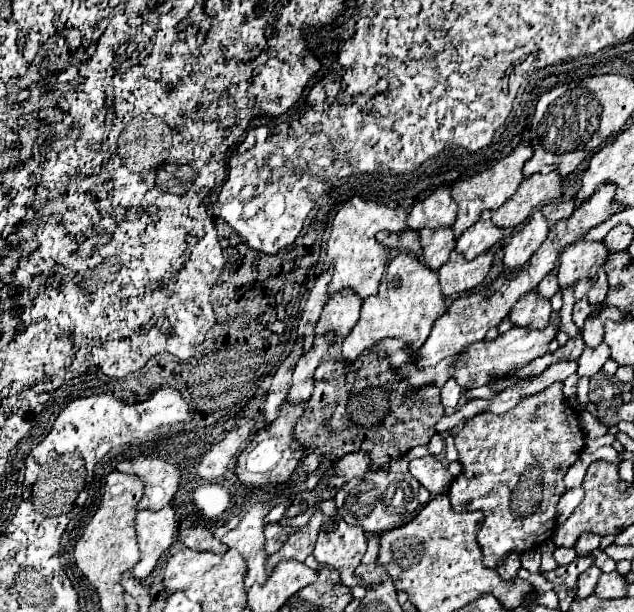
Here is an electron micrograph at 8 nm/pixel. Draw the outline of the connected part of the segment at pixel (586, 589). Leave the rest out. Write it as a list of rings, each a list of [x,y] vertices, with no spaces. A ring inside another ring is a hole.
[[[595,565],[589,567],[587,571],[583,571],[583,573],[579,575],[579,593],[593,593],[599,575],[601,575],[601,569],[595,567]]]

